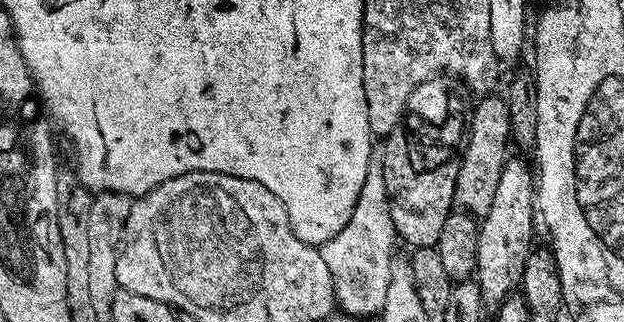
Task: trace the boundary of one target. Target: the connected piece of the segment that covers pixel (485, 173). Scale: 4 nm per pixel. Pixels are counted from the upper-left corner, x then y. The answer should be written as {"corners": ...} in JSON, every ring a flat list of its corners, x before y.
{"corners":[[491,95,479,98,470,113,470,128,464,142,464,155,460,158,458,167,458,183,454,183,453,206,459,212,468,213,469,216,482,219,494,204,494,195,498,192,498,179,502,176,504,162,510,156,511,125,508,114,508,102,503,96]]}

